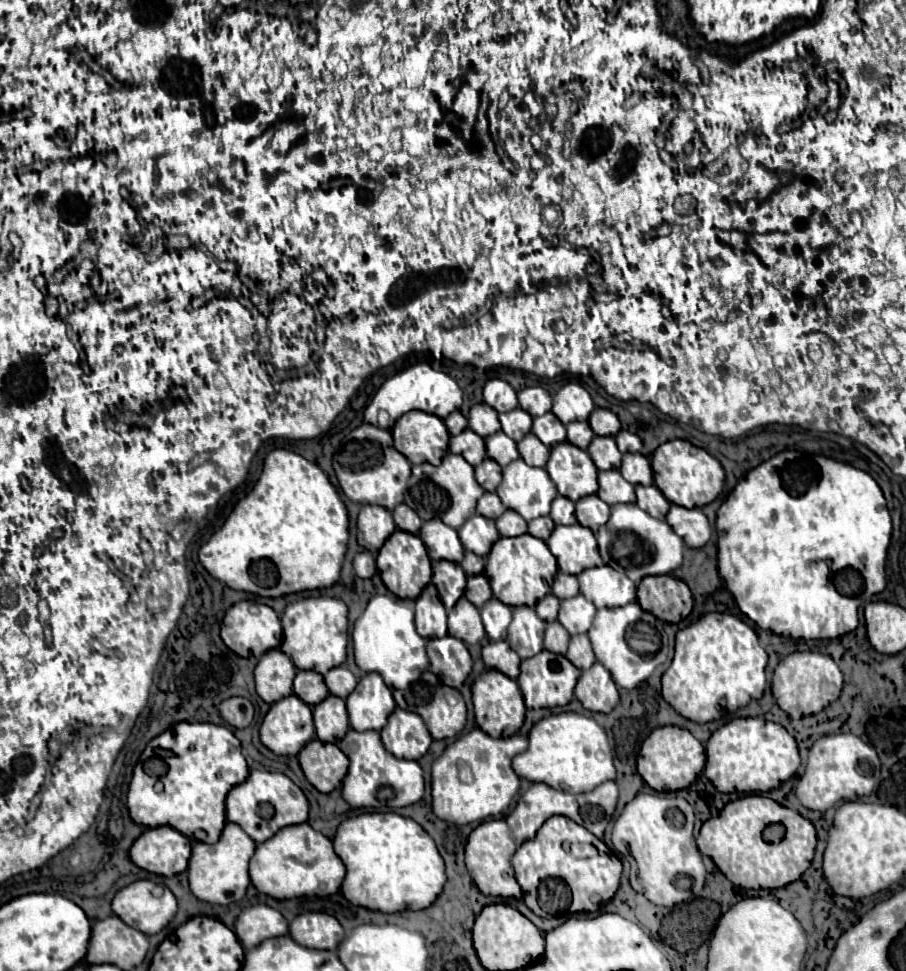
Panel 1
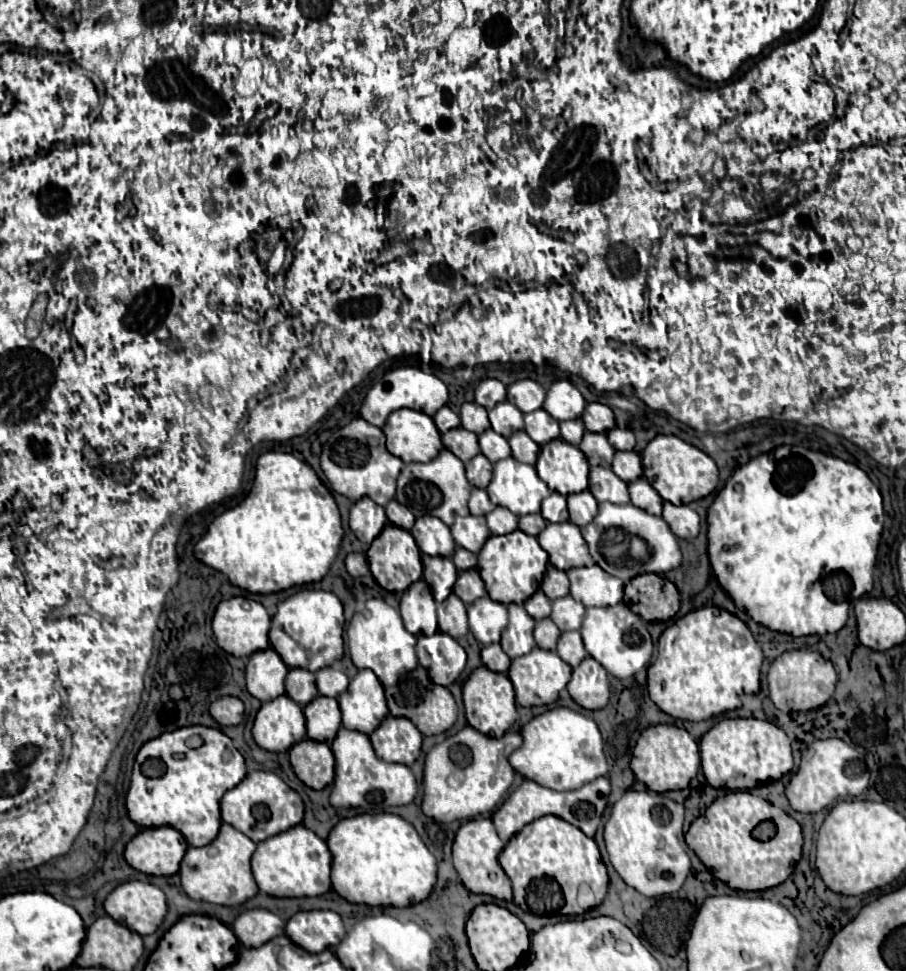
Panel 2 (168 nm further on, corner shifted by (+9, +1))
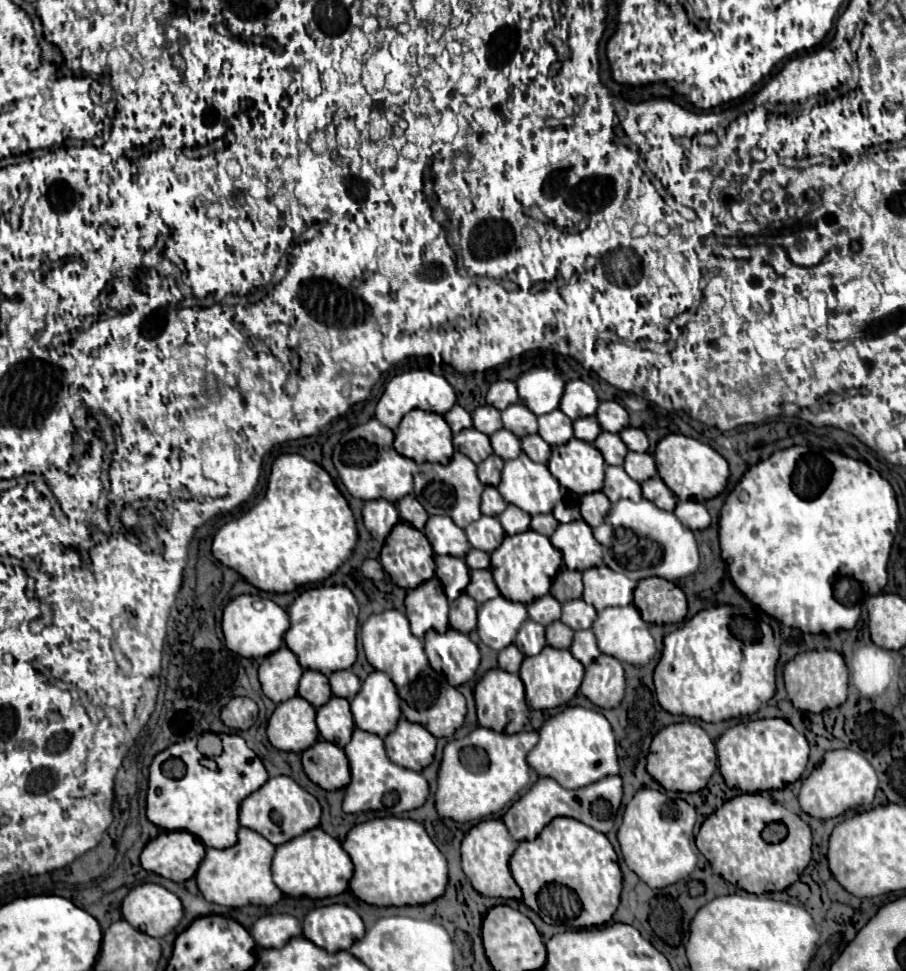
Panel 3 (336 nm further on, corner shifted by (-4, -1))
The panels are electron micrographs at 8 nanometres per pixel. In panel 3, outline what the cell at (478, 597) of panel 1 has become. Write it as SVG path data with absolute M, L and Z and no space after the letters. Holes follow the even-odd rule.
M480 569L480 571L470 573L470 585L468 585L466 593L476 603L484 603L484 601L490 601L500 595L500 591L496 589L496 583L492 579L492 573L488 569Z

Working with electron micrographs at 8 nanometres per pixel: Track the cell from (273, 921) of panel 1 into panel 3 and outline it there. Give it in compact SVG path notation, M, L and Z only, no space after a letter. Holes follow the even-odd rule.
M266 915L266 917L260 917L252 925L250 933L258 947L280 949L292 937L302 935L302 929L300 929L298 919L292 915Z

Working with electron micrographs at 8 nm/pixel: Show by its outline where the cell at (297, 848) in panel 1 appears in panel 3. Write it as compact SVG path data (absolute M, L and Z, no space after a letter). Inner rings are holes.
M320 827L286 841L284 845L276 847L276 857L272 859L272 877L278 889L288 897L310 897L310 899L324 899L340 895L348 889L348 881L352 877L352 861L342 845L330 837Z

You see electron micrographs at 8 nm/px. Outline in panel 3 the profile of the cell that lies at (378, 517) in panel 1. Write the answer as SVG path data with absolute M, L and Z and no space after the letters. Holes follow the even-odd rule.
M384 499L366 501L362 515L364 515L366 529L370 531L370 535L376 541L384 541L386 535L390 533L390 529L400 521L396 507L390 501L384 501Z

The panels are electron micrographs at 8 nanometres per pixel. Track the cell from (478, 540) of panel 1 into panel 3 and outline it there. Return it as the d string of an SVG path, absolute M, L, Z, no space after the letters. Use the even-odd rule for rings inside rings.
M482 515L478 521L468 525L464 531L466 531L470 545L474 549L480 549L486 553L492 553L504 539L504 529L502 529L500 521L496 517L488 517L488 515Z

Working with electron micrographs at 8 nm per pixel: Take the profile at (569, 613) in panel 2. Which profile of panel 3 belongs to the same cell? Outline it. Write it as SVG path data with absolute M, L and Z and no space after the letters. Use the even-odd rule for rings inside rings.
M584 599L568 601L562 605L562 623L566 623L570 629L590 629L596 621L596 609L588 605Z

